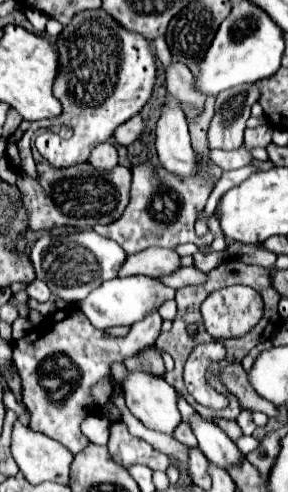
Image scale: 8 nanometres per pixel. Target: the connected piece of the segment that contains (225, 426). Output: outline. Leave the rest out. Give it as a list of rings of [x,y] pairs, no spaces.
[[[219,420],[219,428],[221,428],[233,442],[241,436],[241,428],[237,426],[237,422],[231,422],[231,420]]]

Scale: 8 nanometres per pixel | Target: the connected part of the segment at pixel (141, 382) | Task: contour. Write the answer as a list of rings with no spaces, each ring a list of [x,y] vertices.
[[[131,372],[123,382],[127,408],[147,428],[173,436],[175,426],[181,424],[177,408],[177,392],[163,378]]]

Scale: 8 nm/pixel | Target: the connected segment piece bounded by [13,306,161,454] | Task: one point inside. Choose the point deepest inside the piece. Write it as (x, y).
(60, 360)

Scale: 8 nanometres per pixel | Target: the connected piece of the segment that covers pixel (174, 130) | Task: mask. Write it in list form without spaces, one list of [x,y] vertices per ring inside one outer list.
[[[169,98],[157,122],[157,154],[161,166],[179,176],[191,176],[197,166],[197,156],[189,142],[187,118],[173,98]]]

